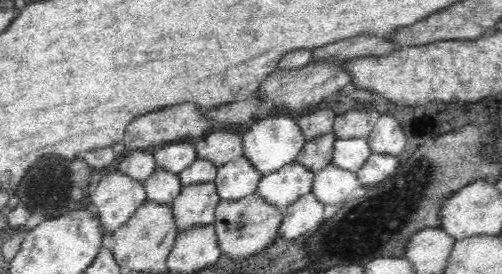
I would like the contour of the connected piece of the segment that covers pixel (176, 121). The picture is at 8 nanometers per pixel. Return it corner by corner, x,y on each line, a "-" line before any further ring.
186,102
186,104
178,104
178,106
170,106
138,116
127,126
123,141
128,152
143,151
150,146
178,143
187,138
199,140
209,131
211,125
212,119
204,117
204,113
200,112
198,105

